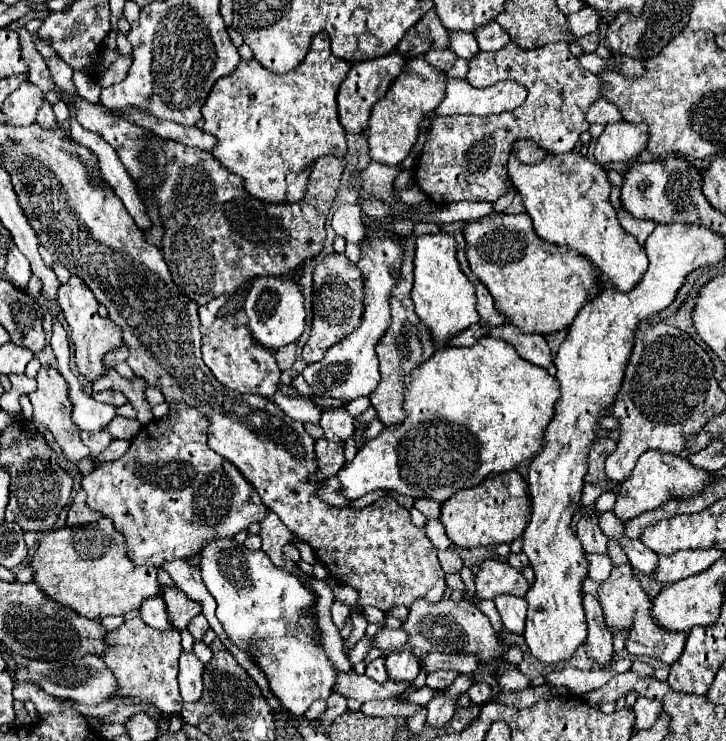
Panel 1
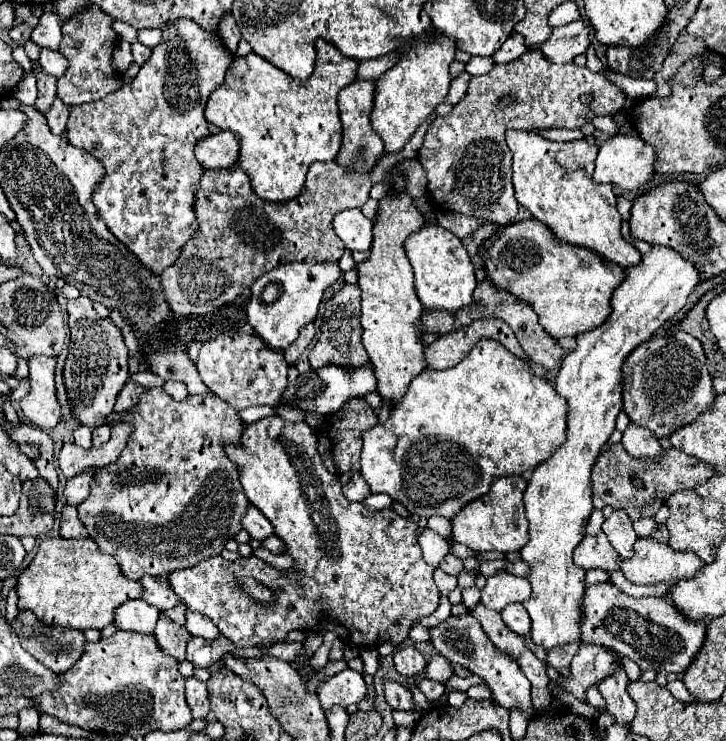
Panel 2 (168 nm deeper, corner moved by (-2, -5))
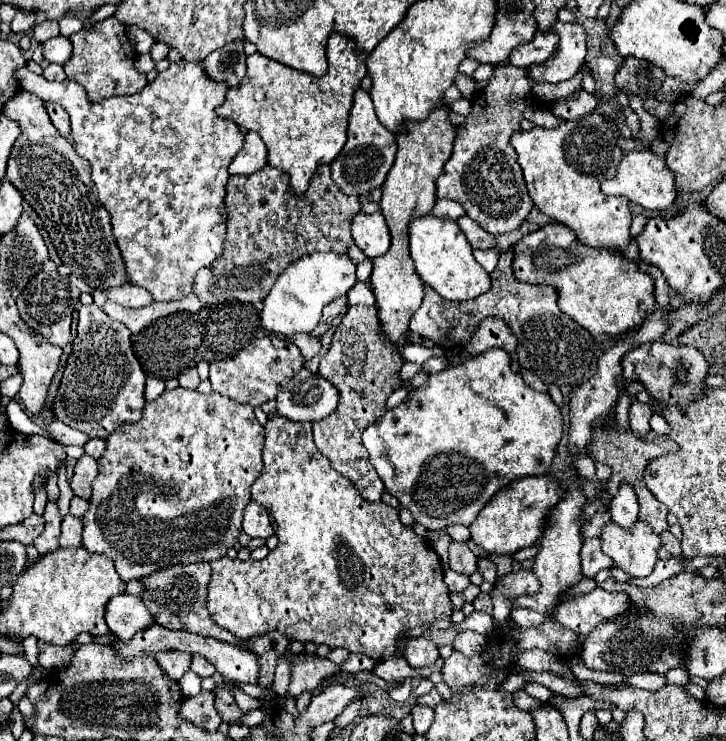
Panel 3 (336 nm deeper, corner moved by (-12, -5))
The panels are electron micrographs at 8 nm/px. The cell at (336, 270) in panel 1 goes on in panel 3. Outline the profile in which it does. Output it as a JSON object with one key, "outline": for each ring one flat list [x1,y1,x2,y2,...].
{"outline":[[370,307,348,309,332,337,330,349,320,359,320,375,338,389,340,401,330,417,312,423,314,441,318,451,328,457,338,473,348,477,358,487,362,499,368,503,382,501,384,483,368,461,368,453,360,437,368,425,372,425,380,415,386,413,386,399,402,385,402,363,404,361,400,349,380,333,378,313]]}

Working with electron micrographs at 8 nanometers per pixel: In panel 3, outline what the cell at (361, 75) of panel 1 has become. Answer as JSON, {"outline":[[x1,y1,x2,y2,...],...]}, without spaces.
{"outline":[[358,89,354,95,354,105,350,111,350,121,348,121,348,139,340,155,330,163,330,173,332,181,340,187,344,195,368,195,376,187,380,187,394,163,396,155,396,137,390,133,376,117,374,113,374,103,370,99,370,93,364,89]]}

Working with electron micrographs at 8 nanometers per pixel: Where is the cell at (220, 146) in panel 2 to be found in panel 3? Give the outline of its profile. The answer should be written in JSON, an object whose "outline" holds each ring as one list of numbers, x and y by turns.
{"outline":[[256,131,244,137,244,147,230,165,230,175,252,175,268,165,268,149]]}

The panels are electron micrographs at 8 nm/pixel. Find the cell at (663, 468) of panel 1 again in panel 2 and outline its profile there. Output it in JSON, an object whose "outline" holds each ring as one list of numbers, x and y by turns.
{"outline":[[636,425,626,427,622,445,634,459,658,459,664,455,664,449,654,435,648,429,638,429]]}

